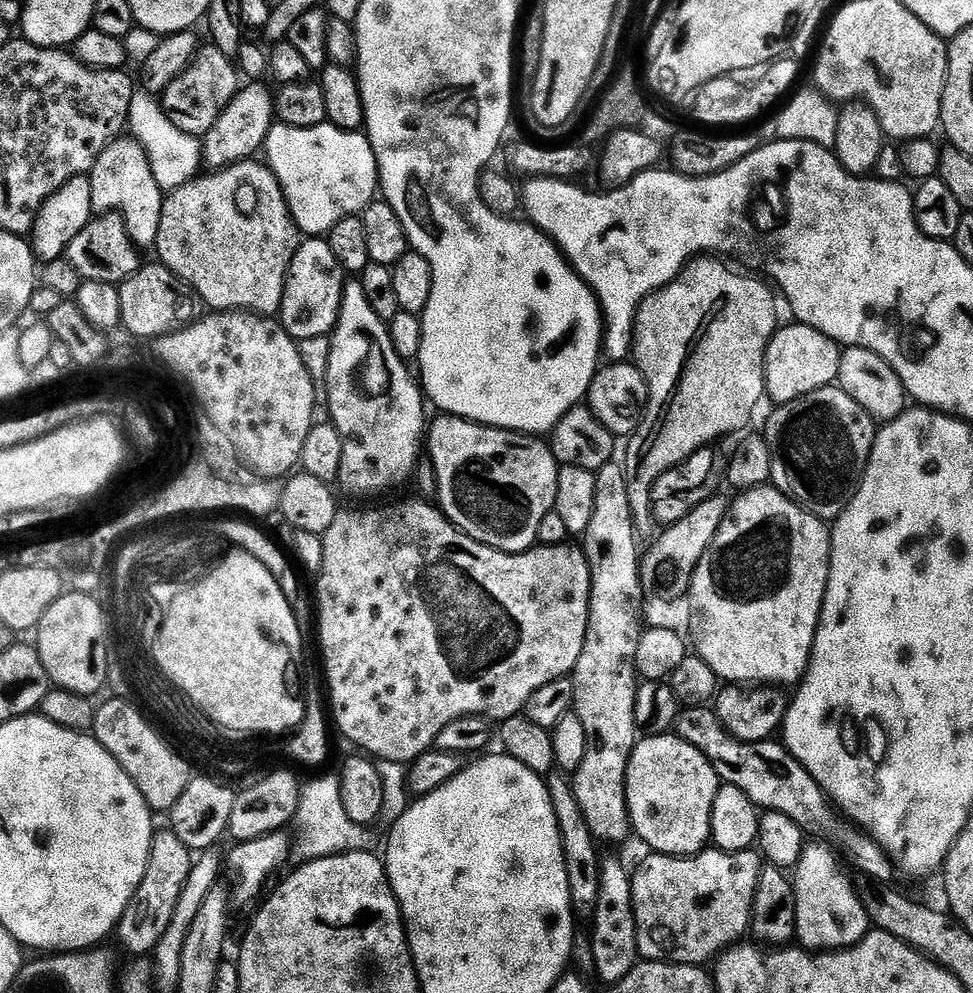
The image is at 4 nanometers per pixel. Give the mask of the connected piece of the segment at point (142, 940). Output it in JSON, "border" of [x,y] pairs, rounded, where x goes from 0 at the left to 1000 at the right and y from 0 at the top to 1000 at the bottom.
{"border":[[[169,834],[169,837],[161,837],[157,841],[150,880],[120,931],[119,945],[137,964],[144,965],[157,960],[161,949],[169,943],[183,908],[184,890],[194,880],[196,871],[196,857],[176,835]]]}

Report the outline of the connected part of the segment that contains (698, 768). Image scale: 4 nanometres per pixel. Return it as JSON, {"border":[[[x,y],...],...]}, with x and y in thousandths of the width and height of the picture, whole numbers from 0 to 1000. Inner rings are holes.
{"border":[[[674,739],[678,741],[666,741],[655,744],[651,754],[645,759],[645,774],[641,777],[641,804],[645,809],[645,830],[651,839],[658,841],[658,846],[662,850],[667,850],[670,858],[681,858],[684,862],[706,862],[714,860],[729,849],[731,843],[731,816],[735,807],[736,799],[742,789],[736,780],[734,771],[721,760],[709,747],[705,747],[701,742],[694,739]]]}

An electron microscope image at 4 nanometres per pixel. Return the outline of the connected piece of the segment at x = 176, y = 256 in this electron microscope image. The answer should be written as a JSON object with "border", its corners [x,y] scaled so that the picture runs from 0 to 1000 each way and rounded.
{"border":[[[266,160],[246,161],[234,169],[215,172],[202,181],[193,179],[172,194],[164,217],[162,240],[158,247],[163,265],[182,282],[196,290],[218,312],[262,314],[276,320],[288,312],[292,295],[292,278],[304,254],[306,231],[296,215],[296,205],[284,176]]]}

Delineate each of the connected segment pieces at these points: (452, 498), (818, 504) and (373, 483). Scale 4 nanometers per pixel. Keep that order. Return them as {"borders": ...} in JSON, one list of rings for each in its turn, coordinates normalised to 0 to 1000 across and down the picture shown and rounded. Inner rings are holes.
{"borders":[[[[449,419],[444,432],[438,435],[438,455],[444,458],[444,475],[448,478],[447,503],[452,515],[460,522],[467,522],[467,526],[475,524],[473,535],[499,550],[511,552],[513,556],[543,555],[552,547],[551,534],[557,520],[568,515],[571,507],[577,468],[571,466],[566,450],[554,438],[506,431],[473,419]],[[485,461],[487,469],[477,469],[479,463]],[[473,497],[481,497],[481,508],[473,508]]],[[[862,389],[835,391],[830,393],[827,399],[826,396],[819,397],[815,403],[803,406],[801,409],[803,411],[798,411],[790,417],[789,435],[787,434],[791,477],[793,478],[792,490],[843,524],[848,526],[858,525],[859,521],[867,515],[887,476],[888,469],[892,465],[892,455],[896,452],[897,436],[888,434],[894,429],[897,430],[896,418],[890,413],[881,411],[878,401],[874,401],[874,397],[866,395]],[[843,411],[873,411],[874,413],[867,427],[863,423],[847,423],[844,425],[839,439],[834,439],[830,435],[822,435],[822,423],[843,423],[846,421],[847,415]]],[[[359,281],[354,287],[348,322],[337,340],[335,387],[343,397],[360,390],[362,383],[370,377],[370,373],[362,371],[362,365],[366,365],[371,372],[377,366],[382,345],[386,353],[382,371],[386,375],[395,375],[383,385],[382,395],[395,403],[371,402],[366,419],[354,413],[343,423],[344,430],[349,432],[354,442],[349,472],[345,474],[343,483],[349,486],[348,494],[354,494],[358,499],[386,499],[390,495],[413,490],[422,481],[432,463],[432,455],[434,459],[432,414],[438,408],[438,399],[424,376],[423,379],[419,376],[414,361],[407,355],[410,353],[403,344],[397,322],[382,310],[379,291],[366,282],[369,281]],[[361,439],[366,439],[366,443],[358,443]]]]}

